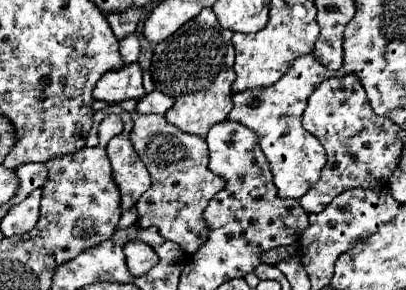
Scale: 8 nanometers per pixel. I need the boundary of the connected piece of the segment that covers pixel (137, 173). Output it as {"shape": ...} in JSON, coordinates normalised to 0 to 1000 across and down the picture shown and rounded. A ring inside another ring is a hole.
{"shape":[[[266,362],[261,376],[251,376],[251,383],[236,383],[236,390],[232,390],[232,431],[227,431],[227,452],[222,452],[217,479],[212,479],[212,500],[217,500],[217,507],[236,507],[236,493],[241,493],[241,431],[246,431],[246,417],[251,417],[266,390],[286,390],[286,397],[296,397],[296,403],[300,403],[300,417],[305,417],[305,452],[300,452],[296,466],[286,466],[281,479],[271,479],[271,493],[261,500],[261,528],[266,528],[271,562],[276,562],[276,610],[281,610],[281,631],[296,645],[300,728],[310,728],[310,721],[320,721],[325,707],[335,707],[335,693],[345,686],[345,672],[350,672],[355,659],[365,659],[365,645],[369,645],[369,603],[365,603],[365,590],[360,590],[360,576],[355,576],[355,562],[345,555],[345,541],[340,541],[340,528],[330,521],[325,486],[320,486],[325,403],[320,403],[320,390],[315,390],[315,383],[296,376],[296,362]]]}

